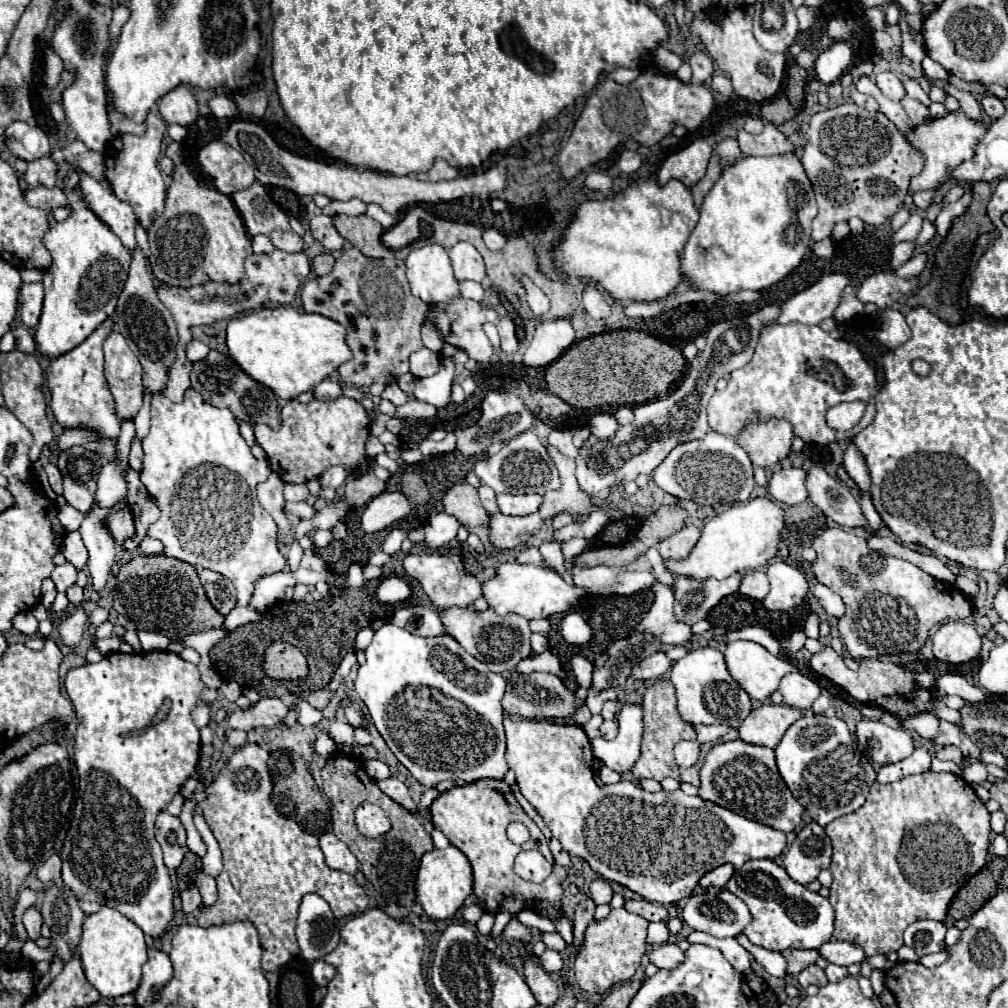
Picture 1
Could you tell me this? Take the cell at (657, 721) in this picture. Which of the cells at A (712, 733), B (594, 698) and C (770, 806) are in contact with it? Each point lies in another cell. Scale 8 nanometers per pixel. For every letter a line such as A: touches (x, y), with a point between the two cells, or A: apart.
A: touches (719, 737)
B: apart
C: touches (707, 754)

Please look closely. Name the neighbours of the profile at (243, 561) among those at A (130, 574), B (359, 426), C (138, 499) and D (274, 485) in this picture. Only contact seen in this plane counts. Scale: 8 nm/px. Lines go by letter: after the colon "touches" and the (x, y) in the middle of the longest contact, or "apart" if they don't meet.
A: touches (181, 560)
B: touches (268, 464)
C: touches (156, 502)
D: touches (265, 509)

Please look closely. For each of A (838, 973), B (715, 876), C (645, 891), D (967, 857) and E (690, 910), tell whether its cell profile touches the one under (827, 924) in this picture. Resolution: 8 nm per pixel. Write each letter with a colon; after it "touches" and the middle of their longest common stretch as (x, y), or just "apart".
A: apart
B: touches (729, 878)
C: touches (756, 858)
D: touches (833, 915)
E: touches (743, 903)

